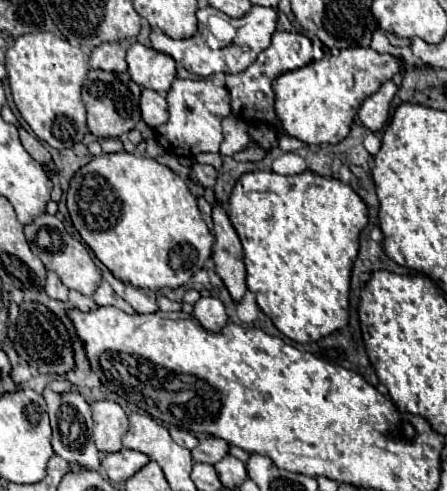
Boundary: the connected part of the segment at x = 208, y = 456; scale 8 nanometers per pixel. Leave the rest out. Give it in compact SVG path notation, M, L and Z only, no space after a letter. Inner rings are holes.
M208 436L200 442L198 448L192 450L192 458L196 462L206 462L206 464L216 464L220 462L226 454L228 454L228 448L230 444L222 438L214 438L214 436Z

